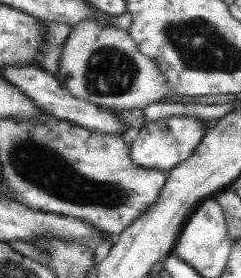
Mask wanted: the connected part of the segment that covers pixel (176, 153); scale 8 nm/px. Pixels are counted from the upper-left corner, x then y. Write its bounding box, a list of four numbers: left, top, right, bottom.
[129,116,204,171]

